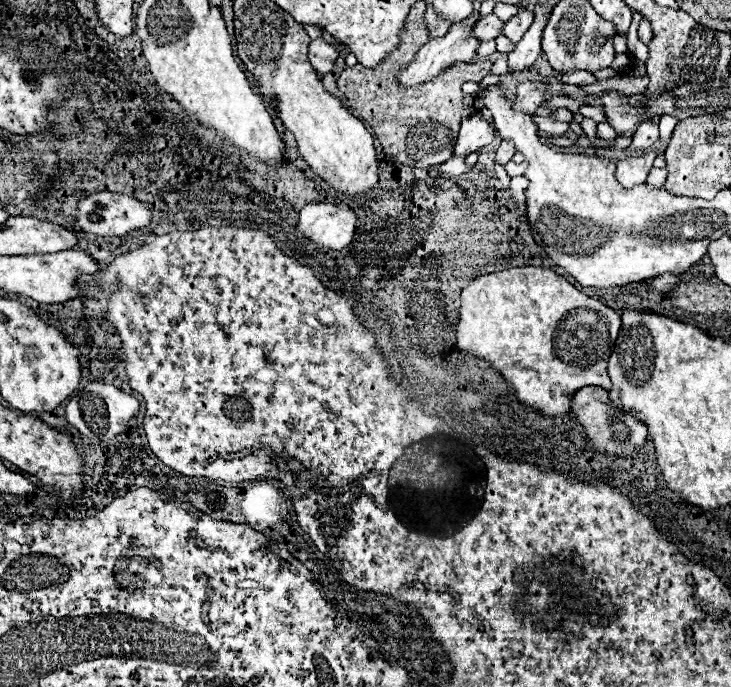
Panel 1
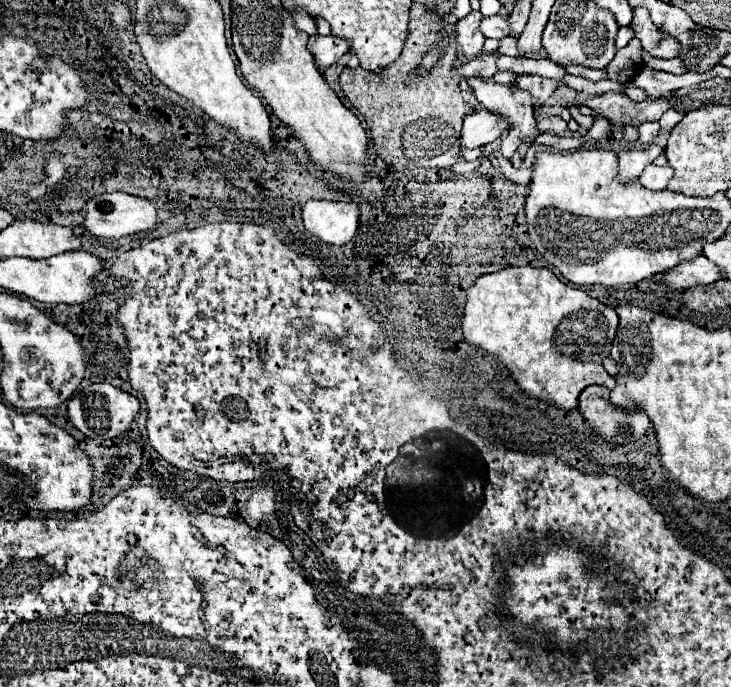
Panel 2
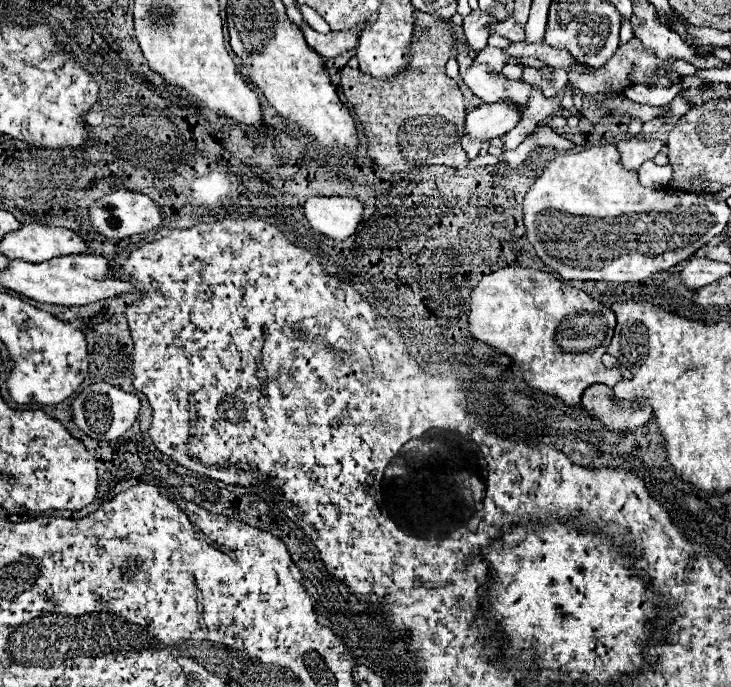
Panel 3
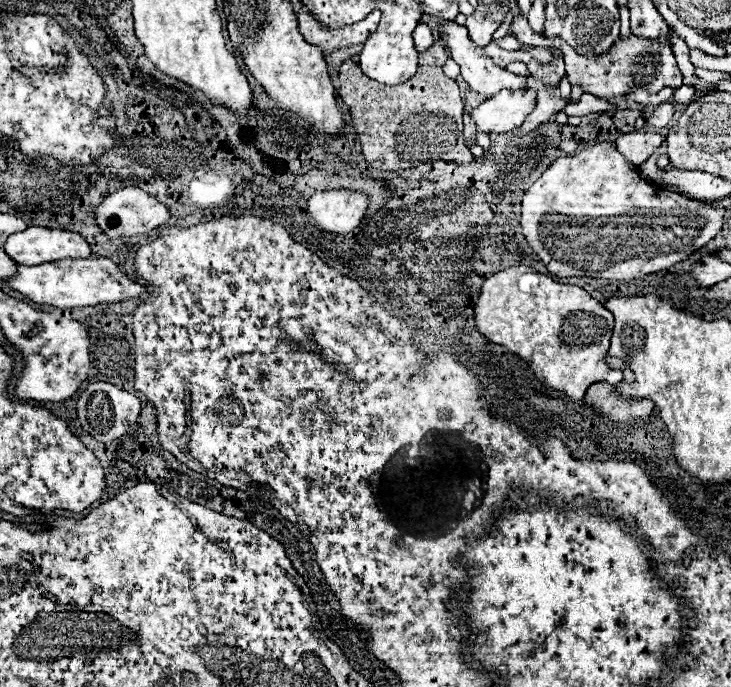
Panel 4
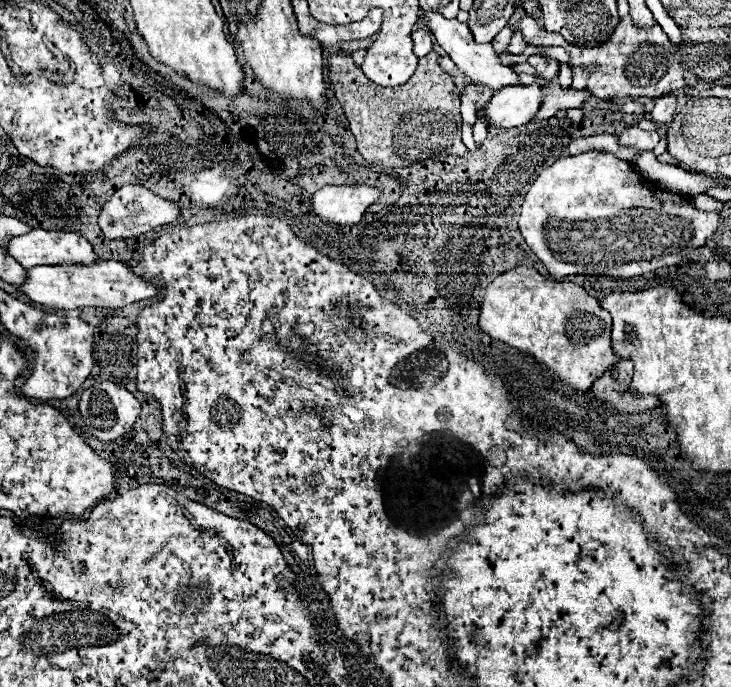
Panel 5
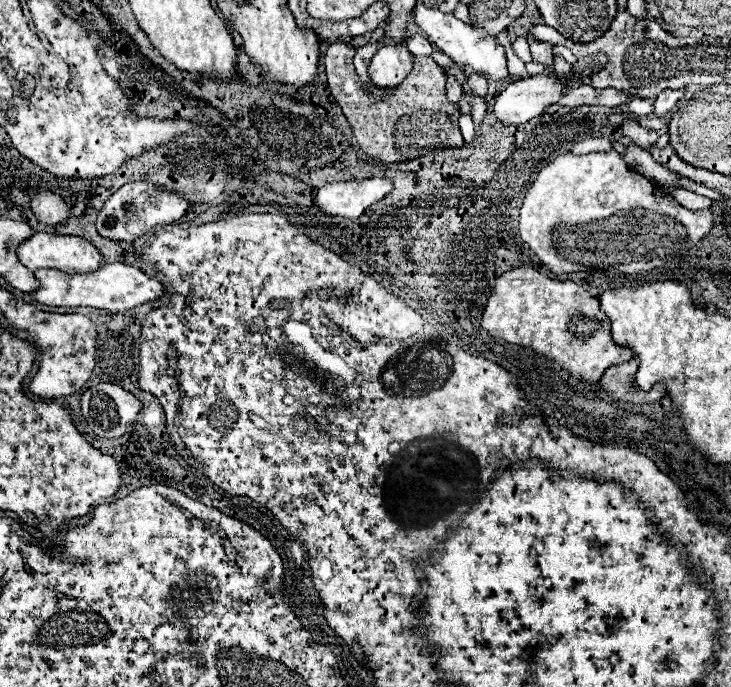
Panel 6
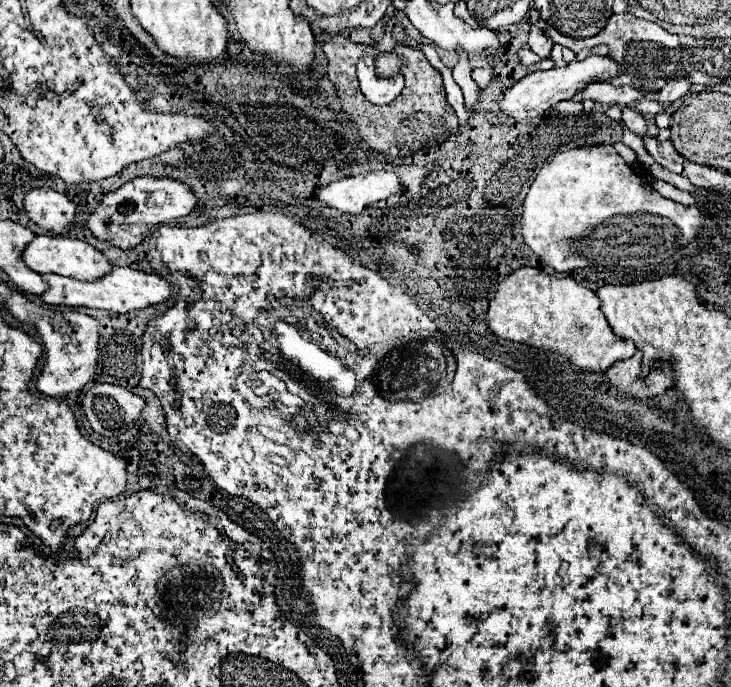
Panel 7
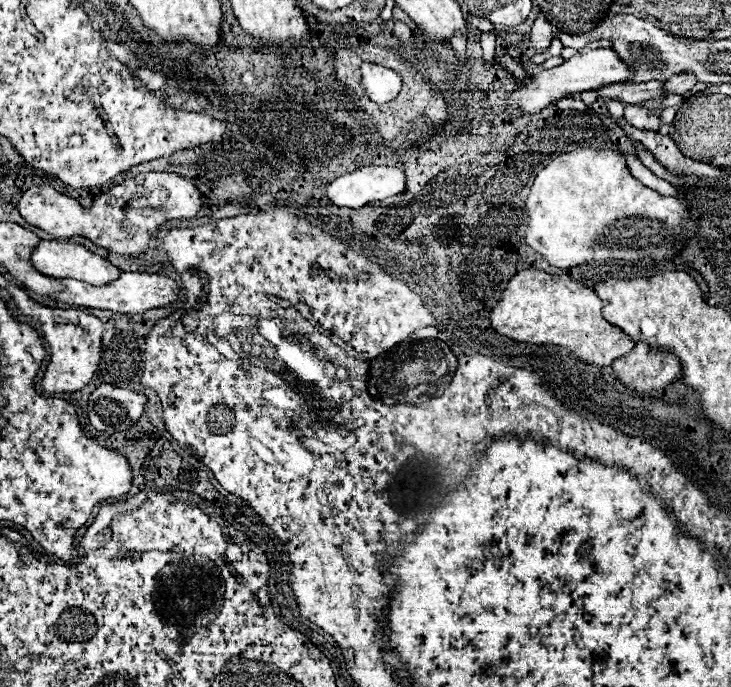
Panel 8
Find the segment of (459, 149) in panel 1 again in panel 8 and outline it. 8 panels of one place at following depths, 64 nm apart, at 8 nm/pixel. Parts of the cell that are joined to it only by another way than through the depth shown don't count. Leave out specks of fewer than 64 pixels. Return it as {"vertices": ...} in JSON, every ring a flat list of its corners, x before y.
{"vertices":[[598,48,598,50,590,50,582,56,576,54,556,68,532,74,528,78,528,82,522,82,518,86,518,90,514,90,510,94,508,104,514,104,520,110,520,114,536,114,562,98,570,98,572,94,594,90,594,88,600,88,606,84,626,82,630,76,632,76,632,72,628,70,628,66,618,58,618,54,612,48]]}

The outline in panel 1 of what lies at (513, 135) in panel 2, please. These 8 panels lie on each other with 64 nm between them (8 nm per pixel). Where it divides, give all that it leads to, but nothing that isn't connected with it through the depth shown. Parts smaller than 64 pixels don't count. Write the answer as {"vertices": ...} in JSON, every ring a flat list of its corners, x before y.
{"vertices":[[502,142,500,144,500,148,496,150,496,162,500,164,500,166,504,166,506,162,510,162,510,158,514,156,514,144,510,144,510,142]]}

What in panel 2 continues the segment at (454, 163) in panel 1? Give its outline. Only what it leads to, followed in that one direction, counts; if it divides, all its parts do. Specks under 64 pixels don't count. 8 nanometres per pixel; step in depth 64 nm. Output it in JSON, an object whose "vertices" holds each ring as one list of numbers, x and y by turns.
{"vertices":[[460,158,460,160,450,168,450,172,454,172,454,174,466,174,466,172,470,172,470,170,478,168,478,166,480,166,480,162,482,162,482,158,478,158,476,162,468,162,468,160]]}

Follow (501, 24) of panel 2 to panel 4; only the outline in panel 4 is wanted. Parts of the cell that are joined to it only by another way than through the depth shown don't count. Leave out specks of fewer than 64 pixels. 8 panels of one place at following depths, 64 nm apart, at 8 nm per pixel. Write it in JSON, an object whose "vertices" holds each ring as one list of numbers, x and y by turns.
{"vertices":[[514,16,510,24,510,36,514,36,522,44,530,46,548,46,548,48,560,48,564,52,564,62,566,62,566,76,570,76,572,86,580,86,586,94,598,96,598,98,620,98,632,92,634,88,644,88,648,92,658,92,666,86,670,88,680,88,682,86,682,74,678,70,678,64,674,60,674,54,670,52,668,44,660,42,650,42,640,36,630,36,626,40,618,40,612,50,600,58,586,58,578,56,566,42,560,38,546,38,532,34,528,20,522,16]]}

